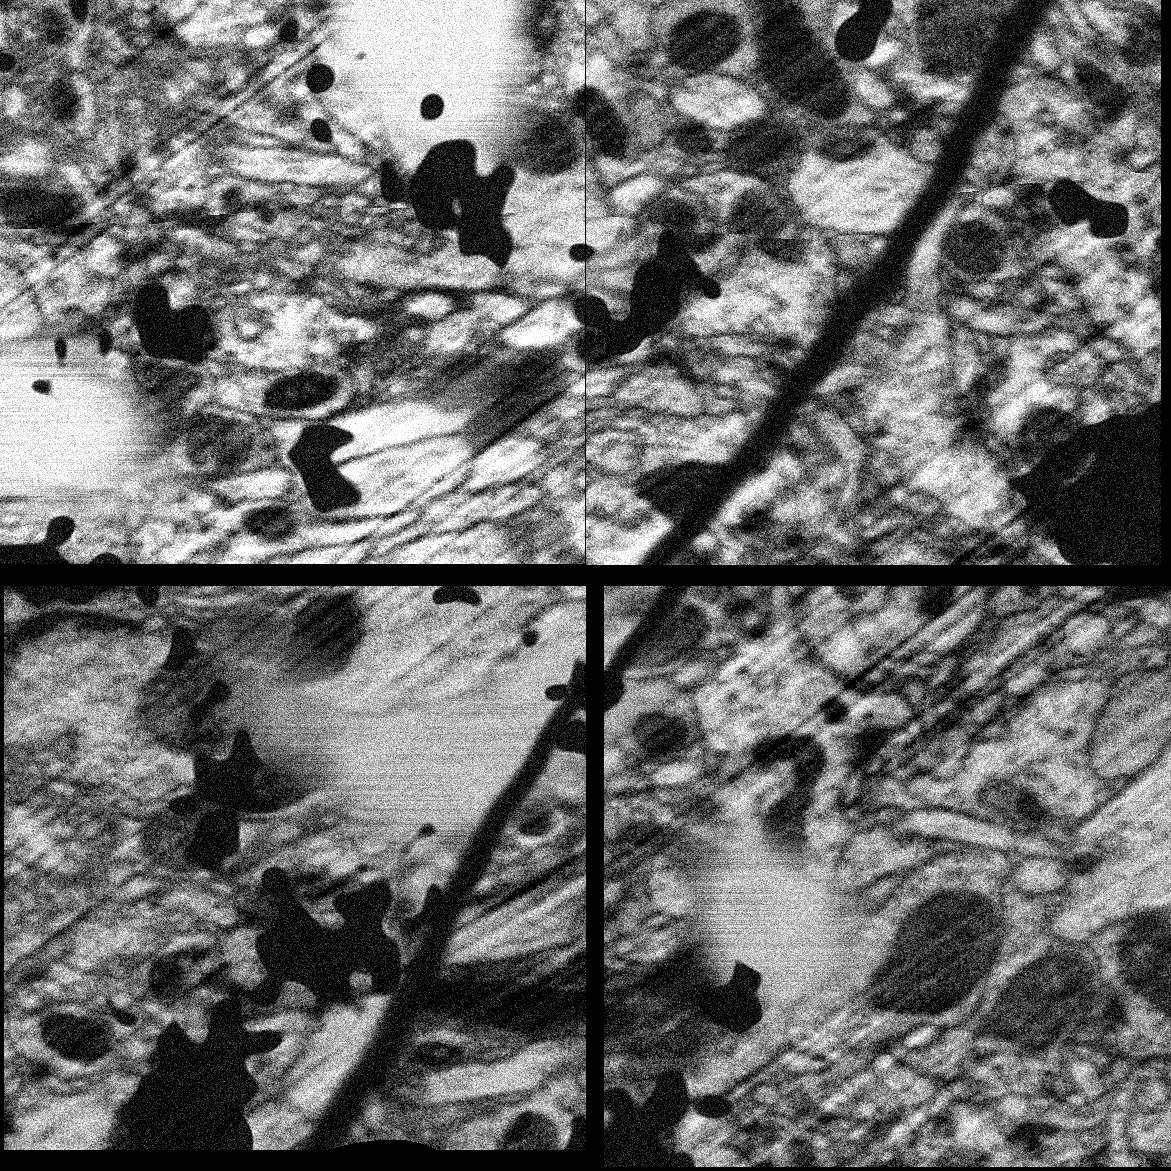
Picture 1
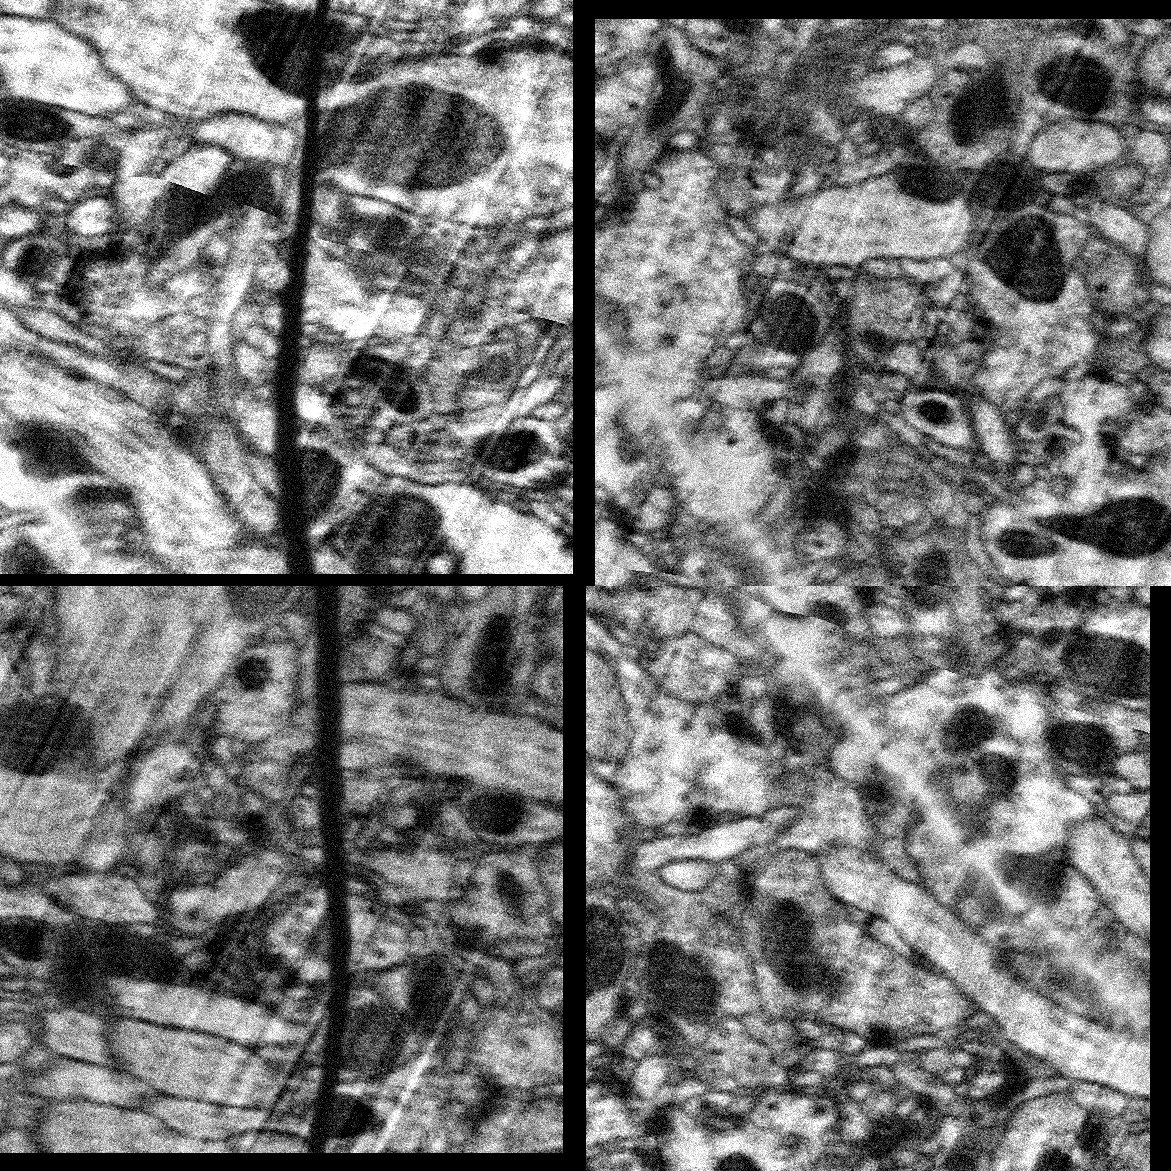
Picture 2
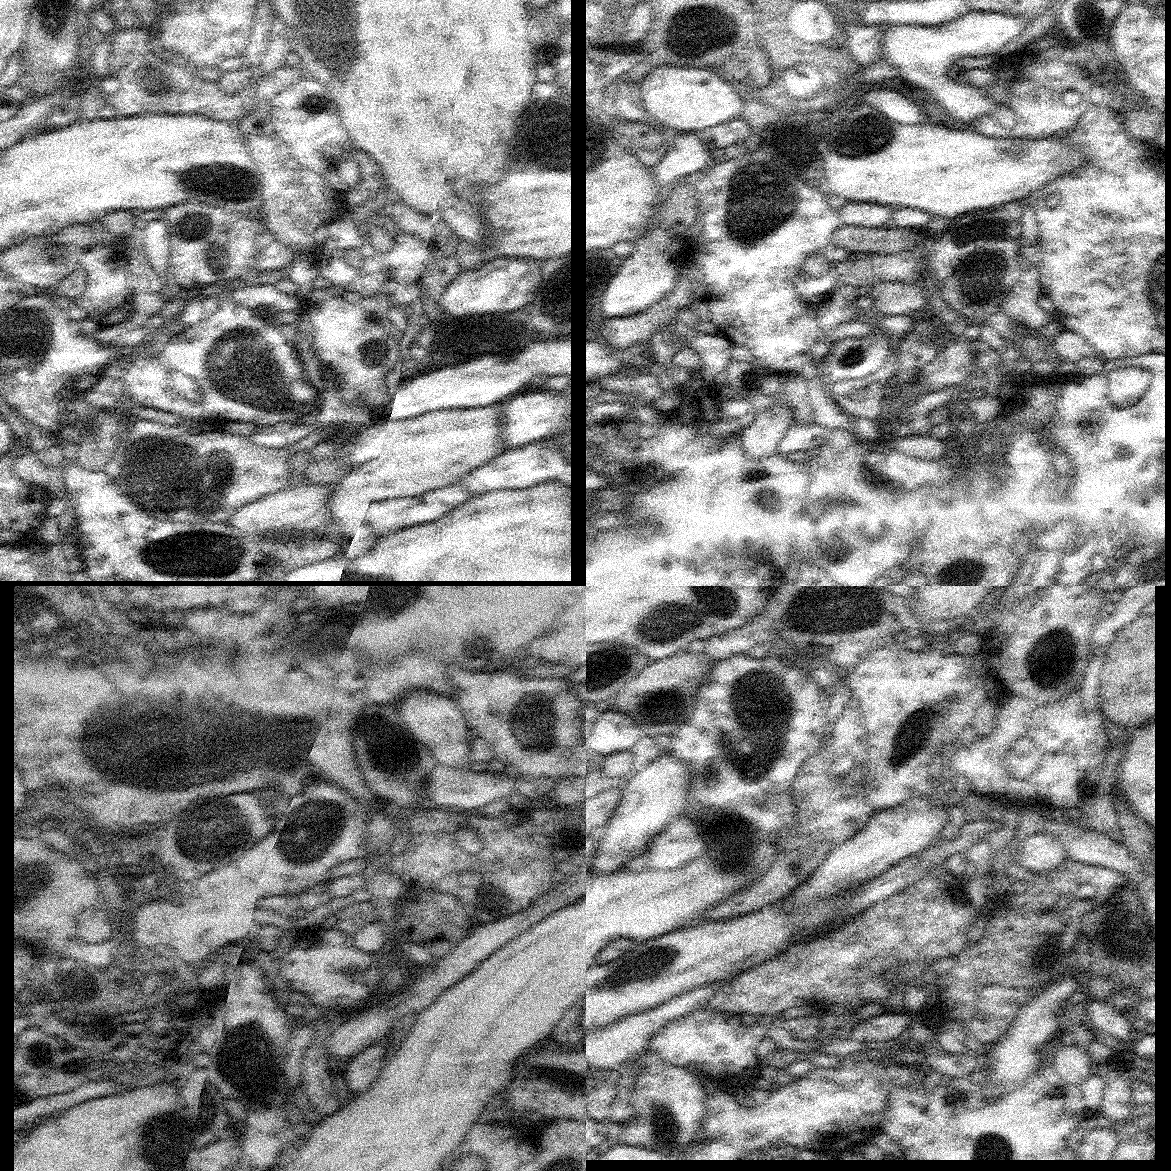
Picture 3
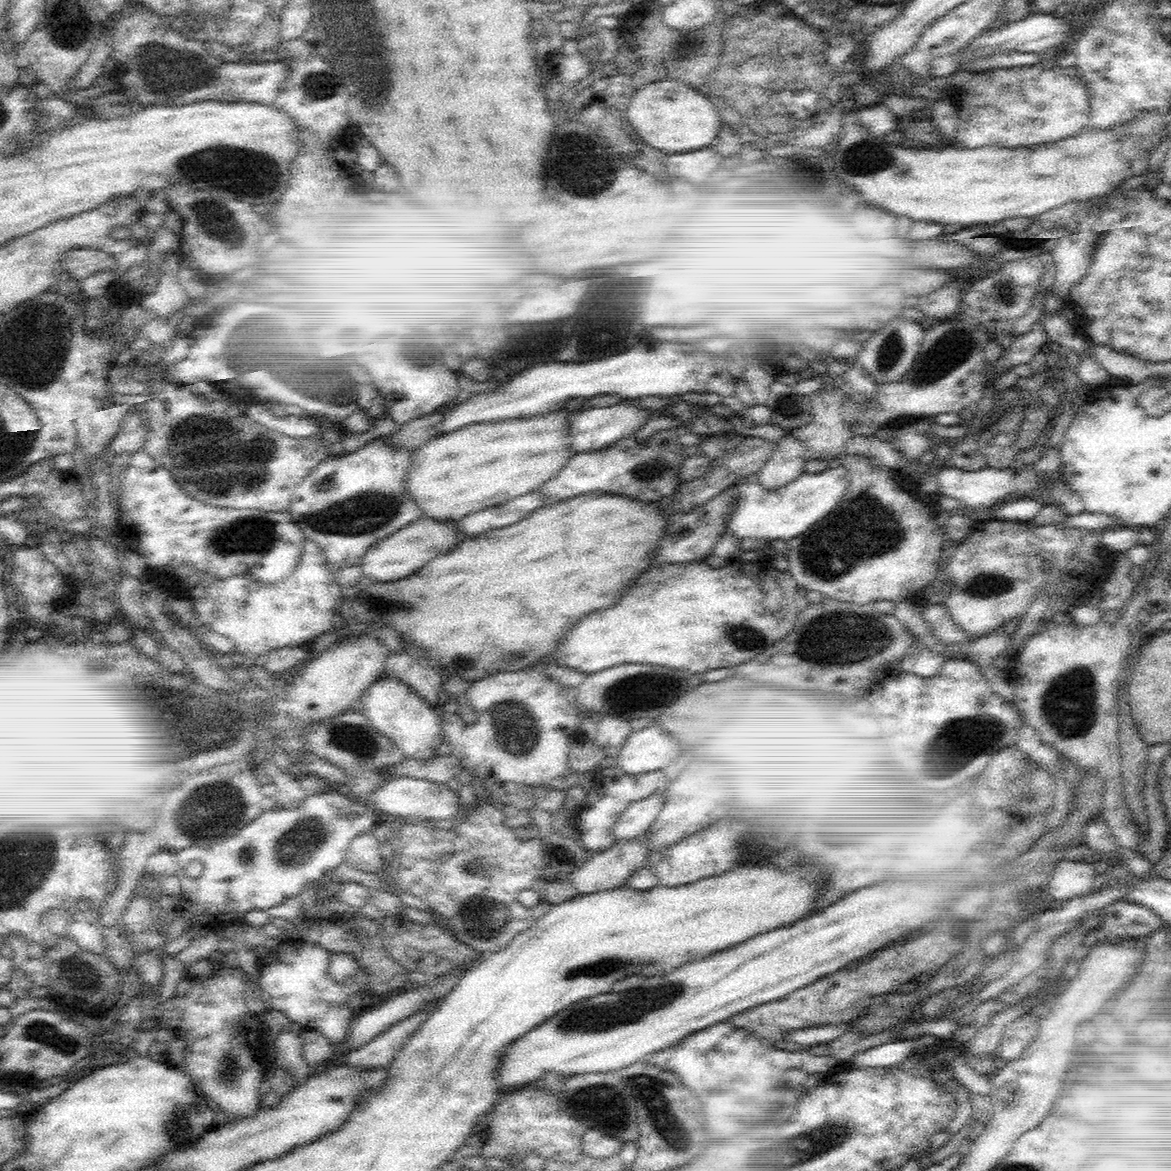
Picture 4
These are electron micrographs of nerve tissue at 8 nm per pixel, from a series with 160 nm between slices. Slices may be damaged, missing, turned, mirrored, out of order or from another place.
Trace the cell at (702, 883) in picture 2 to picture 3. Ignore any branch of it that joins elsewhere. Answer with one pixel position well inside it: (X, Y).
(1042, 853)

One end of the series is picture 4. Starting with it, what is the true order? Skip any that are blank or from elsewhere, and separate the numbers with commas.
4, 3, 2, 1

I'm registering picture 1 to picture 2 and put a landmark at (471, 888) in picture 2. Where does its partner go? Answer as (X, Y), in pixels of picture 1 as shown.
(109, 290)

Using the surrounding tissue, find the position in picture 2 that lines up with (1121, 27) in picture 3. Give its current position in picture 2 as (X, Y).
(655, 74)

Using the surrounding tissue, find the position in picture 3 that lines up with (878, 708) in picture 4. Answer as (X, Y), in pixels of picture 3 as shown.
(864, 680)

